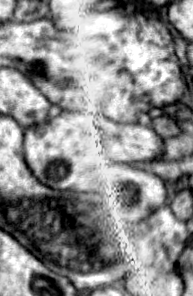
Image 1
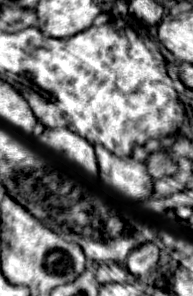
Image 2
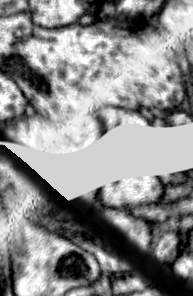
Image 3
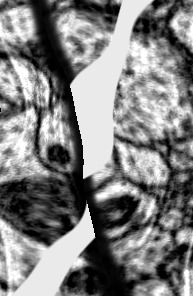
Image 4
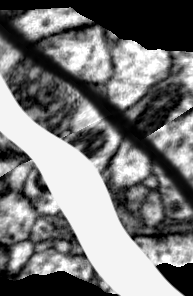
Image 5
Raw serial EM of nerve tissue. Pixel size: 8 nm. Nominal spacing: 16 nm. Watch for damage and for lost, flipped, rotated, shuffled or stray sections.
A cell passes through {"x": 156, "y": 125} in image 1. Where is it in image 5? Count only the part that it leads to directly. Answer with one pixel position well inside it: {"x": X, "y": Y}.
{"x": 135, "y": 196}

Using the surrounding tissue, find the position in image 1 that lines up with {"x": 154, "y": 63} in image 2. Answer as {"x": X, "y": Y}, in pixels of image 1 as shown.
{"x": 163, "y": 43}

